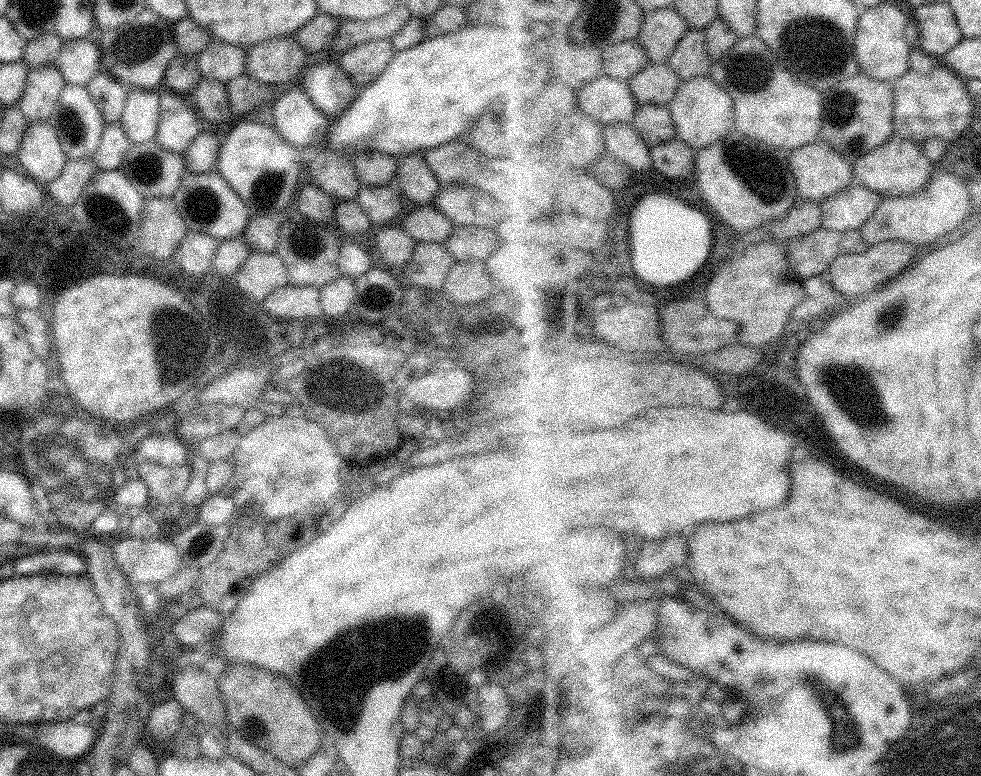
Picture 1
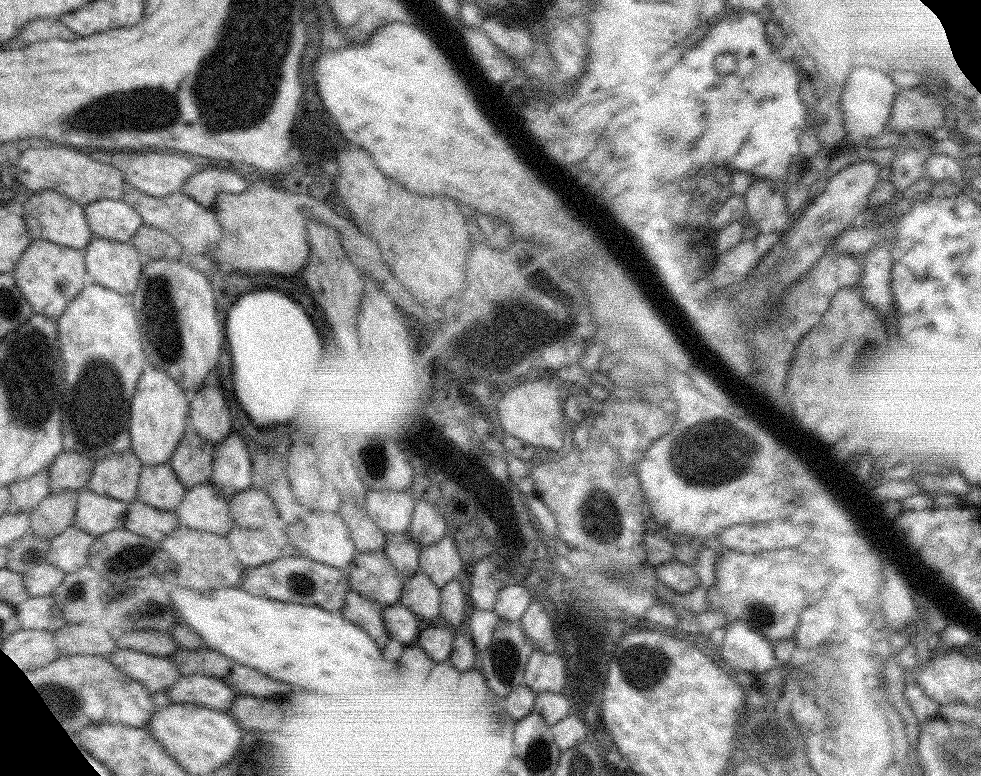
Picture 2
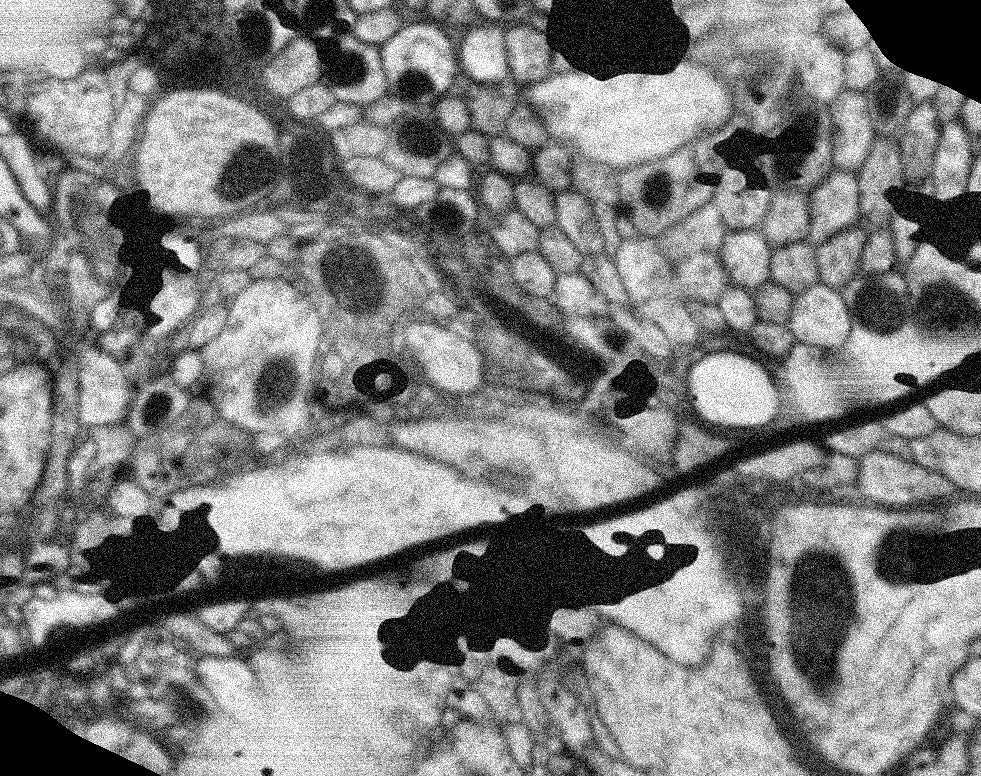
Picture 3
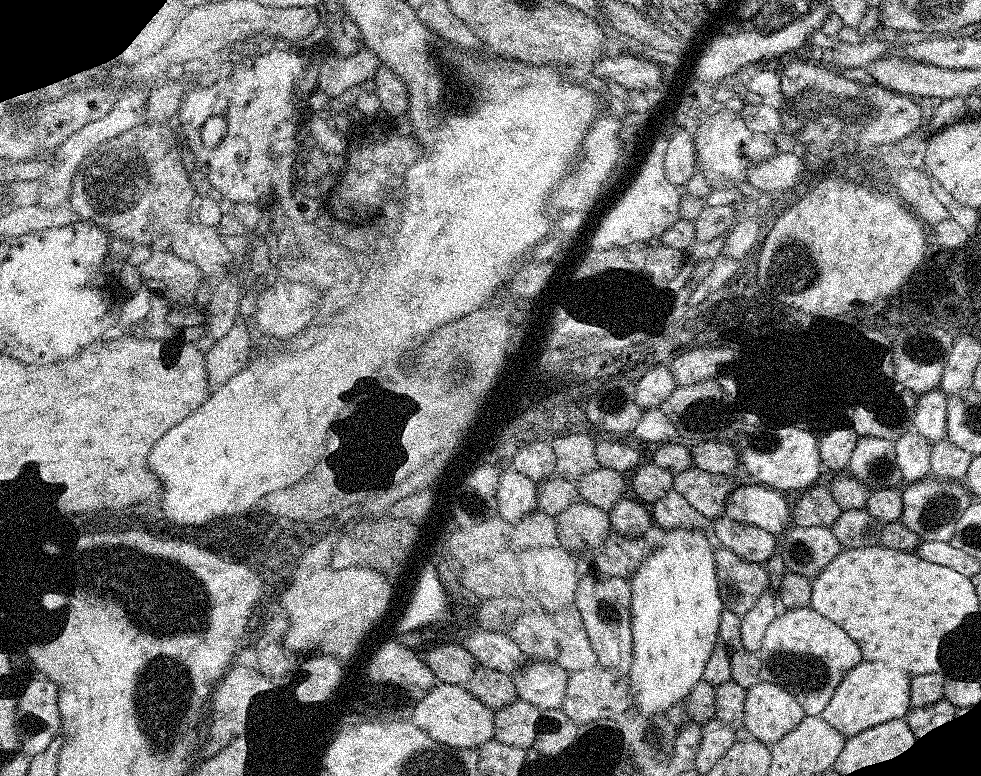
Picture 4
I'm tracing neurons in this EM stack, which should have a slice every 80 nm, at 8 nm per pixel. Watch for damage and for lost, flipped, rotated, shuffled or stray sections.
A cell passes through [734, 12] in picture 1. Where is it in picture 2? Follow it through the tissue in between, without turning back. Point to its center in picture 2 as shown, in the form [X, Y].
[25, 493]

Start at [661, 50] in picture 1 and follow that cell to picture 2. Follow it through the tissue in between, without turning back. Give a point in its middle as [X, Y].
[98, 514]

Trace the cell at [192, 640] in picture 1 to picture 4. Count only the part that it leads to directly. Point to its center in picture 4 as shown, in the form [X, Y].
[636, 72]

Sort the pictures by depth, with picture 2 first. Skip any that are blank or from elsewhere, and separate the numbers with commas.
2, 4, 3, 1

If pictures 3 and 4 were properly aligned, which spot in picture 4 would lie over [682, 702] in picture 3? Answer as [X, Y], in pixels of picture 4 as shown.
[138, 420]

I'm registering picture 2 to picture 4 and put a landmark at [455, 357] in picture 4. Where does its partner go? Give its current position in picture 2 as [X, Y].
[545, 325]

